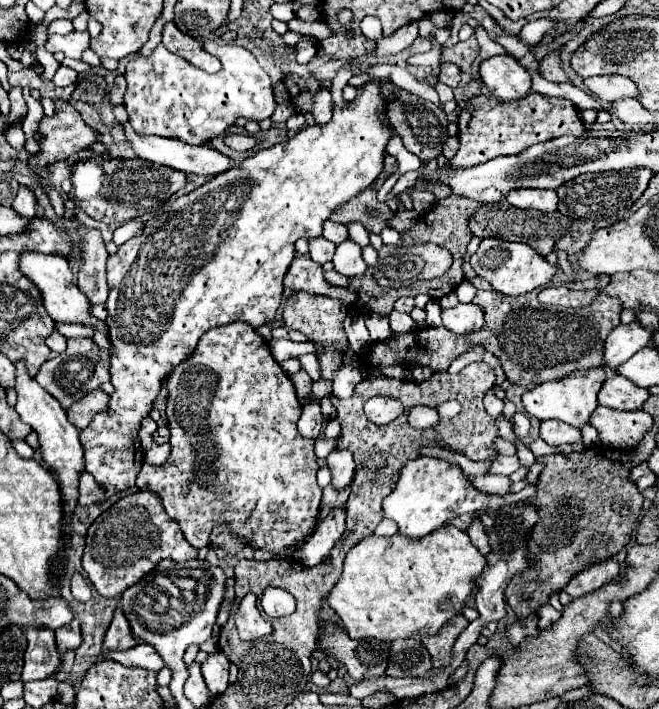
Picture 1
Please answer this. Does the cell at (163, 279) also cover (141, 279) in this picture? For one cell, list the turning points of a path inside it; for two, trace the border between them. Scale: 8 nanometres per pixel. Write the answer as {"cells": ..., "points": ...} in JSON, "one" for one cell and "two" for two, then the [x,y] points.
{"cells":"one","points":[[153,288]]}

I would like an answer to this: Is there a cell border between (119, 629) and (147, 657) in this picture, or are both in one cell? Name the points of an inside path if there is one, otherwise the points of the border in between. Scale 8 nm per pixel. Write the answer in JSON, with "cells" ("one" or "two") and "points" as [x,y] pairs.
{"cells":"two","points":[[103,650],[128,650],[129,648],[133,648],[133,646],[140,644],[141,642]]}

